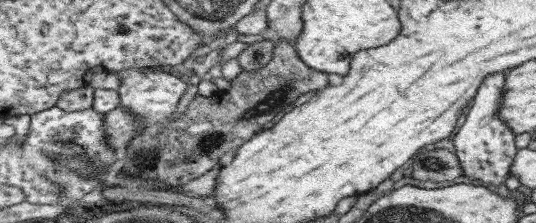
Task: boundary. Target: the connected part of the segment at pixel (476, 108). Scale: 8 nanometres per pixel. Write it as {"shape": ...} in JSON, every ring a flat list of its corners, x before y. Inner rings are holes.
{"shape":[[502,72,488,73,487,77,476,89,476,96,470,104,470,110,464,118,464,122,454,136,454,154,461,168,461,175,470,178,472,182,478,182,482,186,496,189,504,183,509,175,509,168,516,154,514,147,514,134,497,117,500,100,502,100,504,74]]}

